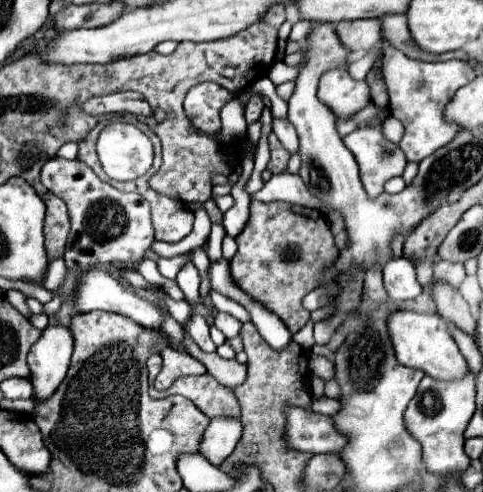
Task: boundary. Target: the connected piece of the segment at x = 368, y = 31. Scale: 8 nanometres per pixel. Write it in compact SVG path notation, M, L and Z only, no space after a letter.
M376 18L338 22L336 32L338 32L342 44L350 52L356 52L356 50L368 52L370 48L374 48L374 44L378 46L378 42L382 38L382 26L380 26L380 20L376 20Z

